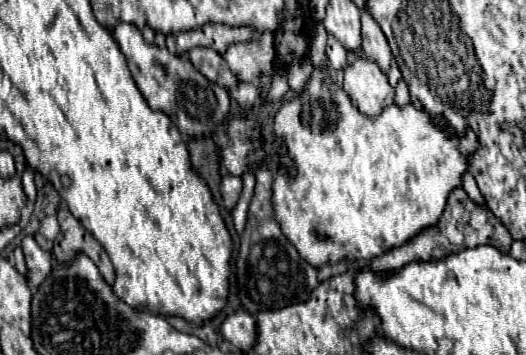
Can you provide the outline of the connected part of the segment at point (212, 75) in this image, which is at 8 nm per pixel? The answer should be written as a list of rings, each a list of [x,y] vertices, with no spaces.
[[[193,47],[189,51],[189,59],[209,81],[213,81],[213,83],[217,83],[221,87],[231,89],[231,87],[235,87],[239,83],[235,73],[231,73],[231,69],[227,69],[227,63],[223,61],[223,57],[215,49]]]

